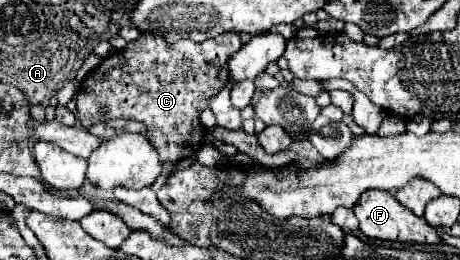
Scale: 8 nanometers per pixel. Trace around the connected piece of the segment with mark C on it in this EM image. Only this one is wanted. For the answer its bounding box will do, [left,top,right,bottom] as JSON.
[77,33,241,161]

